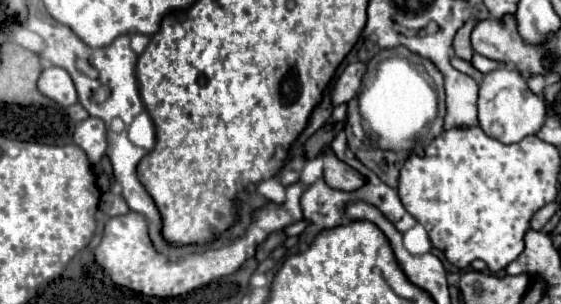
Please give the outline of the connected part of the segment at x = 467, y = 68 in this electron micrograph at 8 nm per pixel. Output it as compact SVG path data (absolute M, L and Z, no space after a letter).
M453 57L453 58L451 58L451 64L453 65L453 67L455 67L455 69L473 77L478 84L481 83L481 81L484 77L484 74L482 74L478 70L476 70L470 64L469 61L465 61L465 60L459 59L457 57Z

